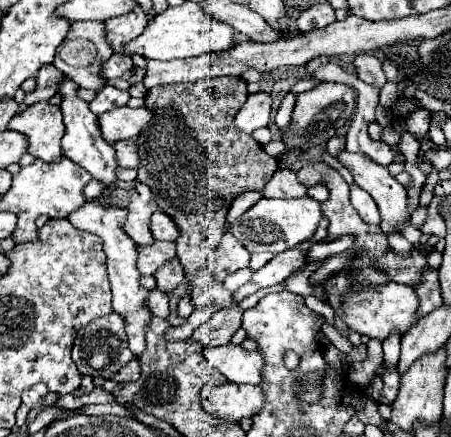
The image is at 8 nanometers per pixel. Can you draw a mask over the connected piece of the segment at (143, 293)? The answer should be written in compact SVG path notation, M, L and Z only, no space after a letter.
M107 188L99 202L87 202L79 210L71 212L71 216L67 216L67 220L79 230L87 230L87 232L93 232L93 234L101 236L103 252L107 256L107 274L109 274L111 290L113 290L113 310L117 310L125 318L125 332L127 332L127 338L129 338L129 348L131 348L133 354L139 356L145 350L145 344L147 344L145 342L145 330L147 330L149 320L151 320L151 312L143 304L149 290L139 286L141 274L135 268L137 246L121 228L121 222L125 220L127 210L125 208L103 208L103 204L101 204L105 200L105 196L109 196L111 190L113 188Z

